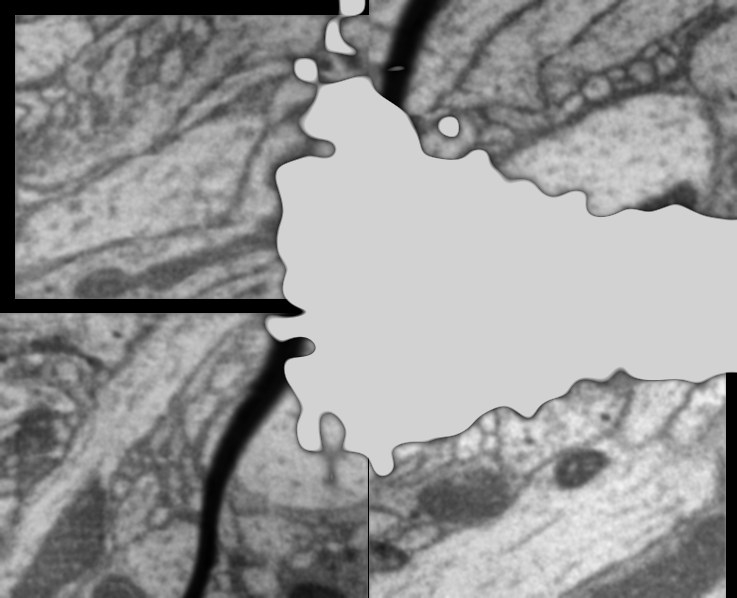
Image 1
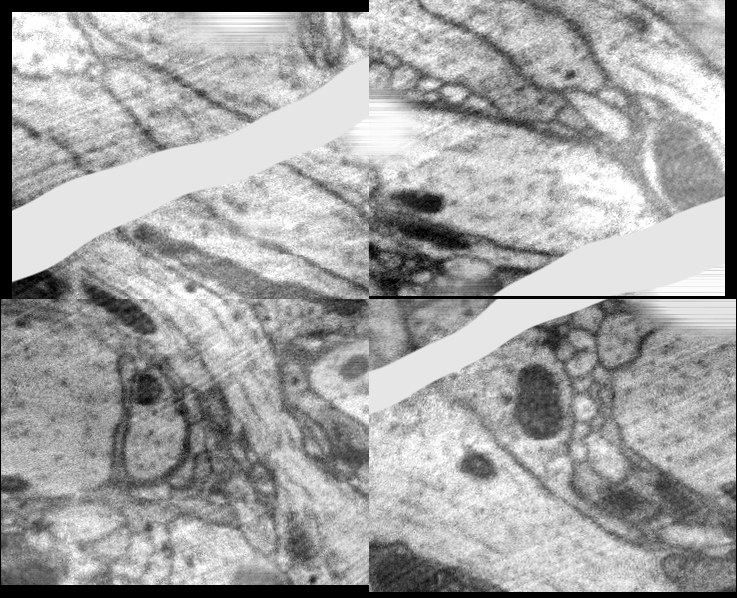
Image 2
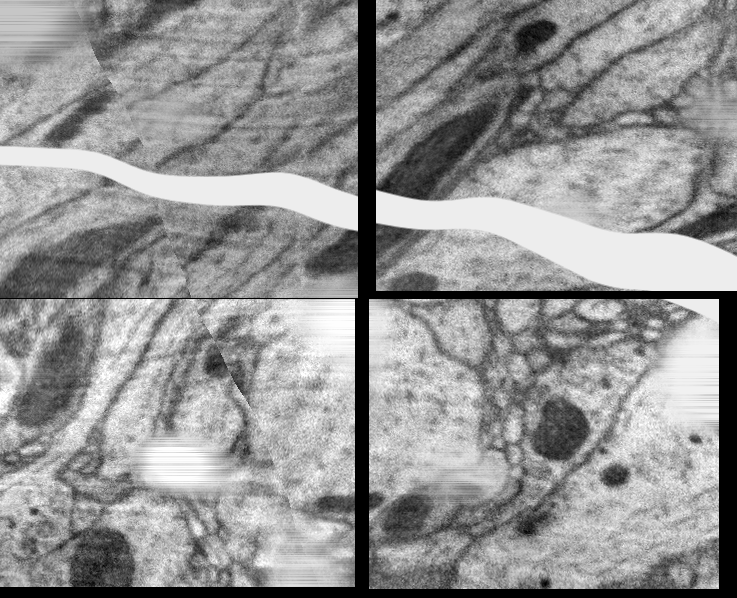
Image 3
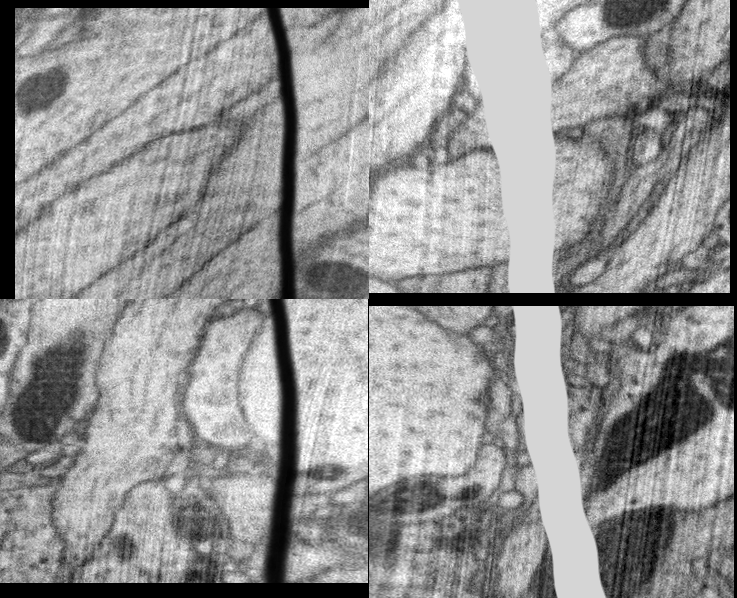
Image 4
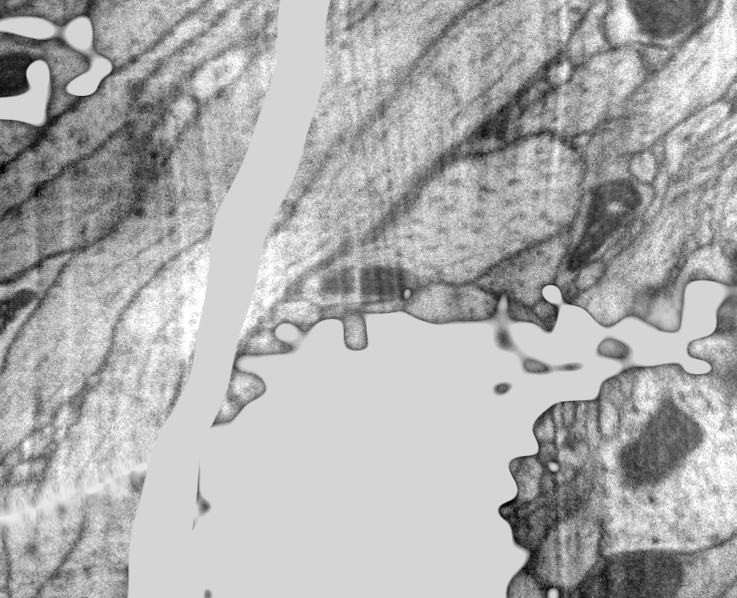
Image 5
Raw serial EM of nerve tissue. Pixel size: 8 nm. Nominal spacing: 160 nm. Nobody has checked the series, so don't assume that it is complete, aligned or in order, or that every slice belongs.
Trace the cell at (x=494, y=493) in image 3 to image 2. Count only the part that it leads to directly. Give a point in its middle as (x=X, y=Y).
(x=603, y=457)

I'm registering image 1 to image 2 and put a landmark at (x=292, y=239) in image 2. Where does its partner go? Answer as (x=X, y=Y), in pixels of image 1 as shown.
(x=128, y=221)

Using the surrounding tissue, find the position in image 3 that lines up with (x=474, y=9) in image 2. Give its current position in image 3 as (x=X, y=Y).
(x=640, y=30)

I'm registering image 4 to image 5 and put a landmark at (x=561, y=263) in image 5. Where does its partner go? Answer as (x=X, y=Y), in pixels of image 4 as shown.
(x=499, y=270)

